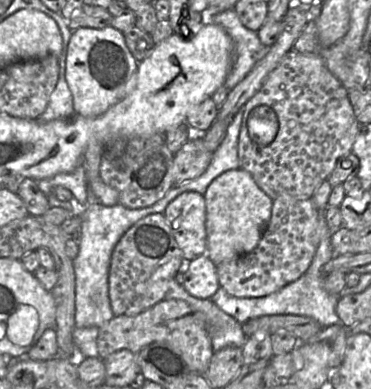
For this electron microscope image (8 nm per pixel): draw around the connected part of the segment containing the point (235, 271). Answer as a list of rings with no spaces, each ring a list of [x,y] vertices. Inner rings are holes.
[[[281,195],[273,200],[270,222],[257,247],[248,254],[216,265],[219,287],[236,298],[259,298],[275,293],[296,281],[308,270],[318,244],[318,209],[312,200]]]

